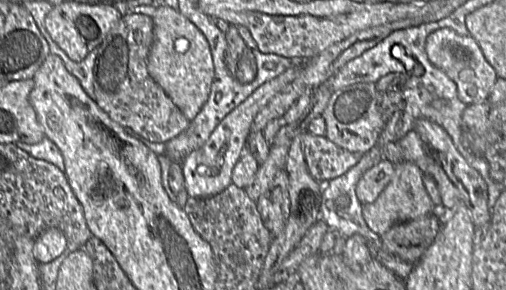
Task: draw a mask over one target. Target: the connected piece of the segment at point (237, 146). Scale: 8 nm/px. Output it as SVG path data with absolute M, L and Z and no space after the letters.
M304 63L287 69L254 90L247 99L225 116L200 148L191 151L180 160L184 185L189 196L214 196L224 191L232 183L233 169L240 159L243 149L247 147L247 140L255 116L276 93L298 76L303 65Z

